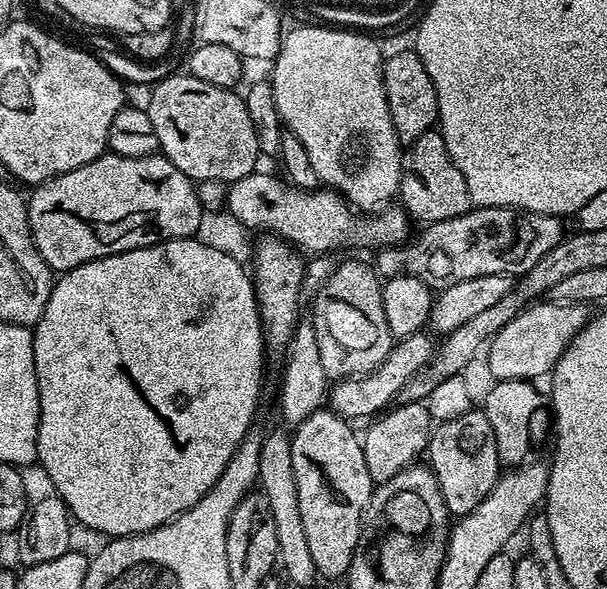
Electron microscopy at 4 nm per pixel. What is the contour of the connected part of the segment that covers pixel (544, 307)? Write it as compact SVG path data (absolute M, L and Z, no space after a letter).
M536 300L519 310L510 321L493 336L486 347L488 370L493 379L505 382L515 378L537 380L551 375L556 361L566 352L574 336L588 322L590 310L583 302L553 302Z

